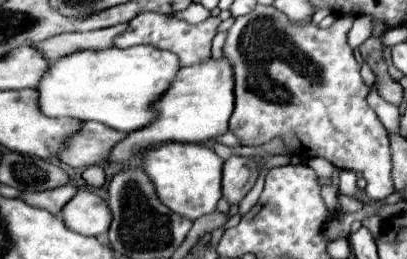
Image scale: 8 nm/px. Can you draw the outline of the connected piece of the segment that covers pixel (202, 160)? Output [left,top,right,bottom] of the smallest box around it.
[141,142,223,220]

